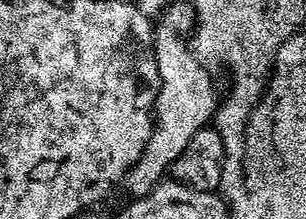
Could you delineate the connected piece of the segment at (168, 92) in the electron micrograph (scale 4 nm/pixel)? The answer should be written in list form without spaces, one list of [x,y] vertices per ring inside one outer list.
[[[178,21],[157,22],[154,32],[154,54],[158,68],[158,94],[154,100],[150,138],[136,164],[130,166],[124,181],[130,188],[130,197],[137,199],[151,193],[158,182],[173,170],[174,161],[182,157],[184,147],[192,143],[196,131],[207,128],[215,120],[220,104],[220,93],[214,90],[214,81],[206,77],[206,69],[193,52],[174,53],[174,40],[182,25]]]

